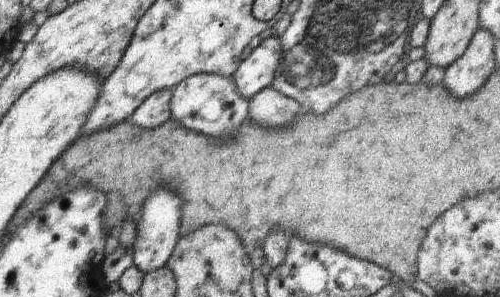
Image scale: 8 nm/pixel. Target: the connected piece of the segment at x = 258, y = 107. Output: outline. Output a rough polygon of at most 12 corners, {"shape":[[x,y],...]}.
{"shape":[[272,86],[249,99],[249,119],[286,125],[300,104]]}

